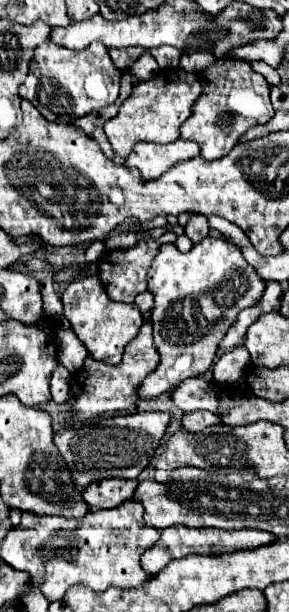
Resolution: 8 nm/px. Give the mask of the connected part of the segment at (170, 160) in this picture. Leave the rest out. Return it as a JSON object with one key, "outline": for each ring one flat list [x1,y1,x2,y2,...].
{"outline":[[175,140,171,144,153,144,139,142,135,150,127,156,125,168,137,168,143,178,153,180,165,174,171,166,181,160,189,160,199,156,199,146,191,140]]}

